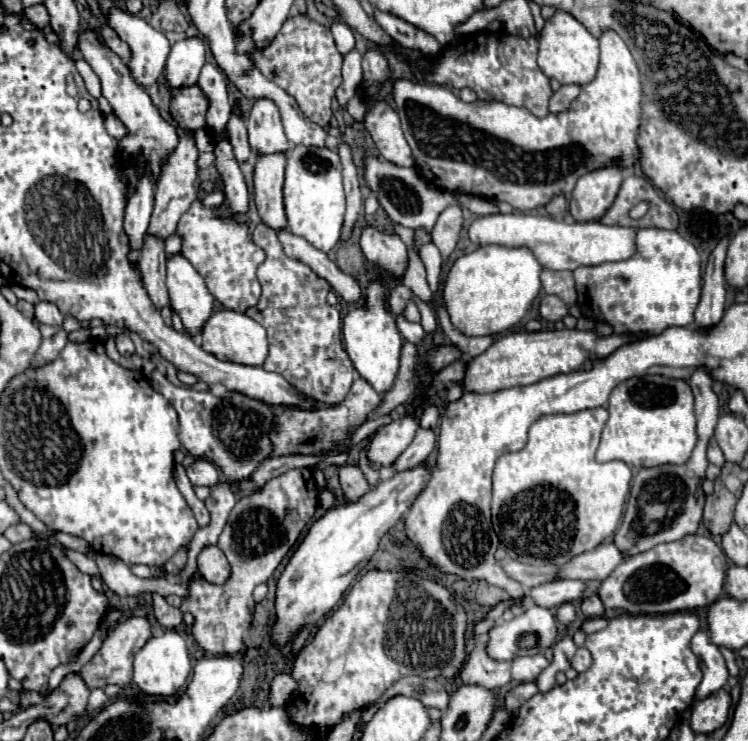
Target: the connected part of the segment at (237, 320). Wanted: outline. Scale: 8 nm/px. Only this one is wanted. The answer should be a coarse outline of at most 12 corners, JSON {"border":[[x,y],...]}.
{"border":[[220,310],[202,328],[202,348],[220,360],[262,366],[266,330]]}

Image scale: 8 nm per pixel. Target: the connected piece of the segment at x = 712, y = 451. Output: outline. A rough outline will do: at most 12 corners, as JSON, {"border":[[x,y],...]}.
{"border":[[712,438],[708,444],[708,460],[722,466],[724,454]]}

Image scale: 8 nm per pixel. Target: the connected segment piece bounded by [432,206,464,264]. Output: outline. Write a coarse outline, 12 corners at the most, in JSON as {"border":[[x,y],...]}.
{"border":[[448,206],[432,230],[443,264],[462,230],[460,206]]}

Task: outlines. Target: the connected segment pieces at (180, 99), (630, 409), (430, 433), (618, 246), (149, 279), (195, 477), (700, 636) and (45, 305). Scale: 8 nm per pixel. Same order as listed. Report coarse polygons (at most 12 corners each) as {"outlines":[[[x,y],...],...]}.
{"outlines":[[[198,86],[172,90],[172,116],[194,132],[208,100]],[[684,380],[612,390],[598,462],[684,464],[698,442]],[[418,426],[394,470],[424,462],[436,446],[434,430]],[[478,216],[474,244],[528,246],[548,270],[628,260],[640,228]],[[144,238],[140,274],[154,308],[170,306],[162,240]],[[196,460],[188,470],[194,486],[216,486],[218,468]],[[706,632],[694,634],[692,650],[704,672],[696,698],[724,688],[726,660]],[[52,302],[36,304],[40,324],[62,326],[62,312]]]}

